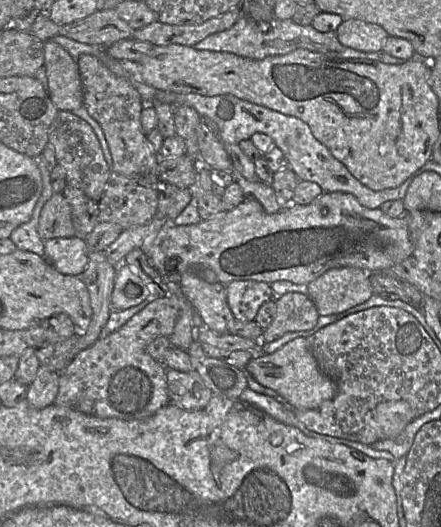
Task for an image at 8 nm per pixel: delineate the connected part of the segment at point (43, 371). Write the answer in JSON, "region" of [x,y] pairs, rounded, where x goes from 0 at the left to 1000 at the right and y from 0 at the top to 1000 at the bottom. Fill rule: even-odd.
{"region":[[[91,693],[77,721],[63,732],[59,759],[82,776],[98,776],[122,765],[134,738],[136,708]]]}

